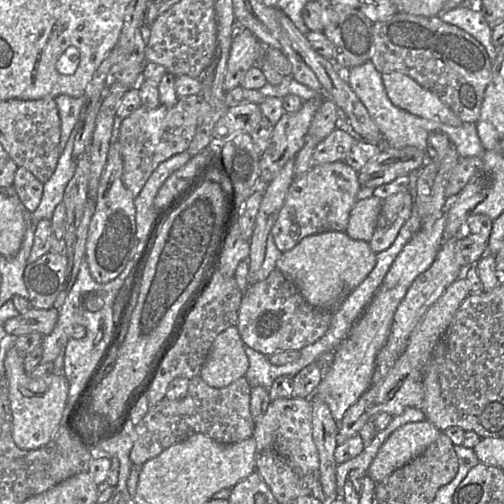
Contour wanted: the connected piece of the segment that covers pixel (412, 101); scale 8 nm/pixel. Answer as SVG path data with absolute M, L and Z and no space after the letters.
M396 71L382 75L383 84L392 103L419 117L458 127L462 121L430 90L410 76Z

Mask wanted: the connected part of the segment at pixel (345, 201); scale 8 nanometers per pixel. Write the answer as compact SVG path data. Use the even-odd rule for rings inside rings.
M343 161L313 167L294 178L270 232L277 248L285 253L307 236L329 231L345 232L360 190L358 172Z

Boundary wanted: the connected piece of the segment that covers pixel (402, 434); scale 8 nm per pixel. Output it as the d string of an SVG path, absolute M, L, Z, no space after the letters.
M427 420L410 422L394 431L379 449L367 475L379 483L422 454L443 433Z

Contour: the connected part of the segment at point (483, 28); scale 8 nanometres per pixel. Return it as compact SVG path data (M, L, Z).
M460 6L448 12L442 12L441 19L472 35L484 46L490 60L496 59L498 51L492 43L493 27L486 21L481 10Z

